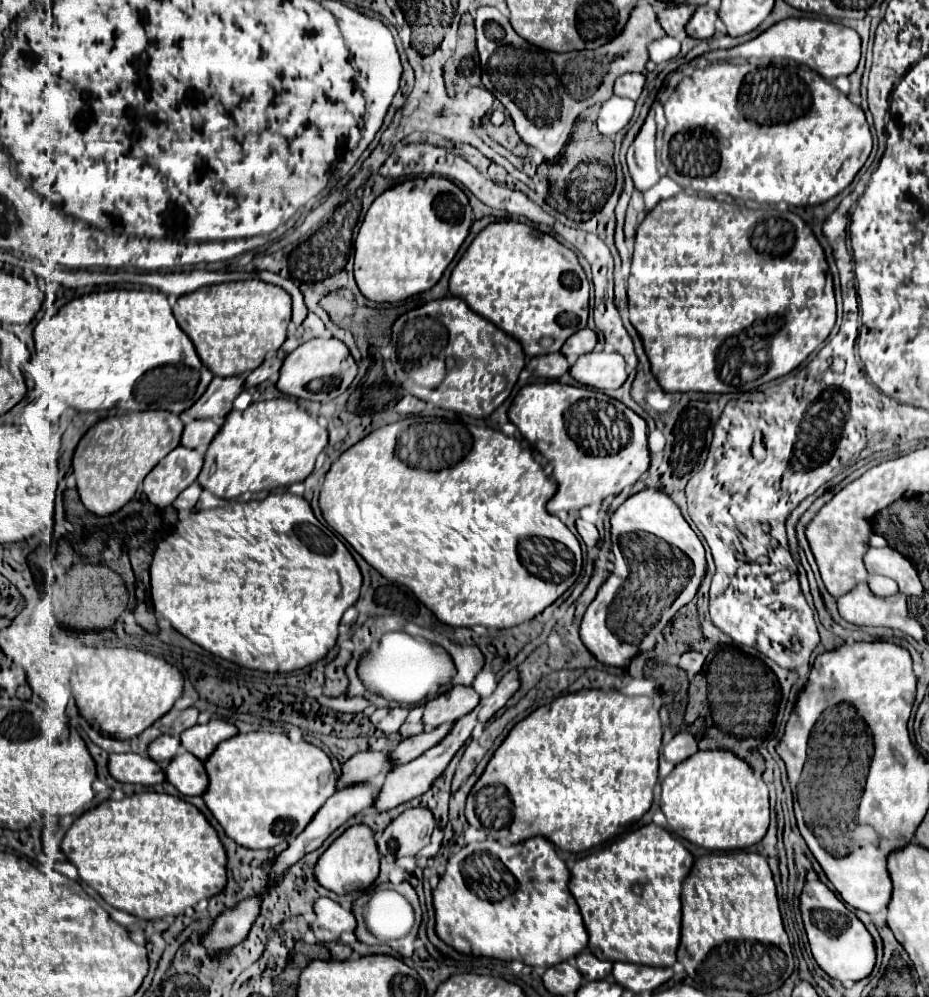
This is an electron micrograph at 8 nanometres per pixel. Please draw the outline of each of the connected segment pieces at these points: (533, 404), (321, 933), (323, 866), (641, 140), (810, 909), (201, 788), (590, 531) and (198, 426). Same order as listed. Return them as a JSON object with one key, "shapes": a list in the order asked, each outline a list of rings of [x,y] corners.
{"shapes":[[[[557,381],[525,385],[509,407],[509,419],[519,427],[521,435],[533,443],[553,465],[553,477],[559,487],[555,497],[547,503],[547,511],[551,515],[559,511],[579,511],[585,505],[601,503],[605,497],[617,495],[625,487],[635,485],[635,481],[649,469],[651,453],[645,419],[601,391],[561,385]]],[[[321,897],[315,901],[315,915],[317,915],[317,921],[313,923],[313,931],[319,943],[337,941],[341,933],[355,931],[357,927],[355,915],[327,897]]],[[[367,825],[349,827],[327,847],[327,851],[315,863],[317,883],[337,895],[365,891],[377,879],[377,873],[379,873],[379,853],[373,839],[373,831]]],[[[653,111],[647,115],[645,125],[641,127],[637,139],[633,141],[633,151],[629,149],[627,153],[627,163],[629,163],[629,173],[633,177],[635,189],[647,191],[659,181],[659,171],[657,171],[657,153],[655,153],[655,119]]],[[[807,881],[805,889],[801,893],[801,911],[803,911],[803,923],[809,937],[811,953],[817,961],[817,965],[835,981],[861,981],[871,975],[877,953],[875,953],[875,941],[871,933],[865,929],[865,925],[855,917],[853,911],[845,907],[837,895],[823,885],[821,881]]],[[[181,751],[177,759],[165,769],[167,781],[171,781],[183,795],[203,795],[209,785],[205,763],[187,751]]],[[[577,519],[577,531],[583,537],[583,541],[587,543],[587,547],[593,547],[599,541],[599,531],[597,531],[597,527],[593,523]]],[[[201,419],[201,421],[191,421],[189,425],[185,425],[183,437],[181,437],[181,445],[189,447],[189,449],[207,449],[209,443],[213,441],[213,437],[219,433],[219,425],[215,425],[209,419]]]]}

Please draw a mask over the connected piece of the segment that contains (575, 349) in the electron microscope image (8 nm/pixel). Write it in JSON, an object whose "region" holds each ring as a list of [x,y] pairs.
{"region":[[[589,327],[573,333],[573,337],[569,337],[569,341],[565,341],[565,345],[561,347],[561,353],[569,359],[575,361],[577,357],[593,351],[597,345],[597,333],[591,331]]]}

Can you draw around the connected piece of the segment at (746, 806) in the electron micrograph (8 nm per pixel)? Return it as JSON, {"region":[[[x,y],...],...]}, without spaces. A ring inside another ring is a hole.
{"region":[[[699,751],[679,763],[661,783],[661,811],[679,837],[715,851],[759,843],[769,827],[769,787],[731,751]]]}

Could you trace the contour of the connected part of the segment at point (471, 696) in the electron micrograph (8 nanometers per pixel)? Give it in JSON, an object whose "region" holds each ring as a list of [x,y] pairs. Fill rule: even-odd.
{"region":[[[455,685],[449,689],[449,693],[427,701],[423,713],[423,725],[427,729],[433,729],[443,723],[453,723],[463,715],[467,715],[469,711],[473,711],[477,703],[479,703],[479,695],[473,691],[473,687]]]}

